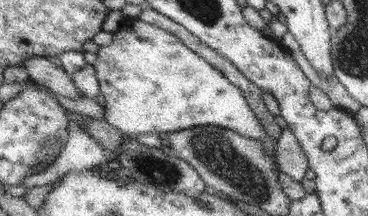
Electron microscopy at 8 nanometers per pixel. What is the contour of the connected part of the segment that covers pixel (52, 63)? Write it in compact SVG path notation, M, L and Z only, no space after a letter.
M29 57L24 60L23 67L29 75L29 79L39 85L48 87L50 91L75 99L76 101L86 101L82 93L76 89L72 83L72 77L66 73L55 59L42 57Z

